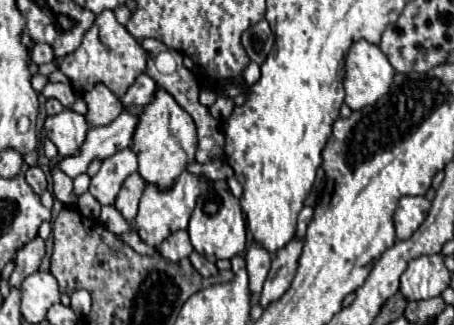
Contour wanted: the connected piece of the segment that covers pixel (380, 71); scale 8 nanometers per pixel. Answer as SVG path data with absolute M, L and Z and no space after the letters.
M365 40L355 42L347 56L345 56L345 76L343 76L343 88L345 88L345 104L351 110L361 110L365 106L371 106L379 98L383 98L389 92L389 86L393 82L393 66L385 58L385 54L379 50L379 46L369 44Z

